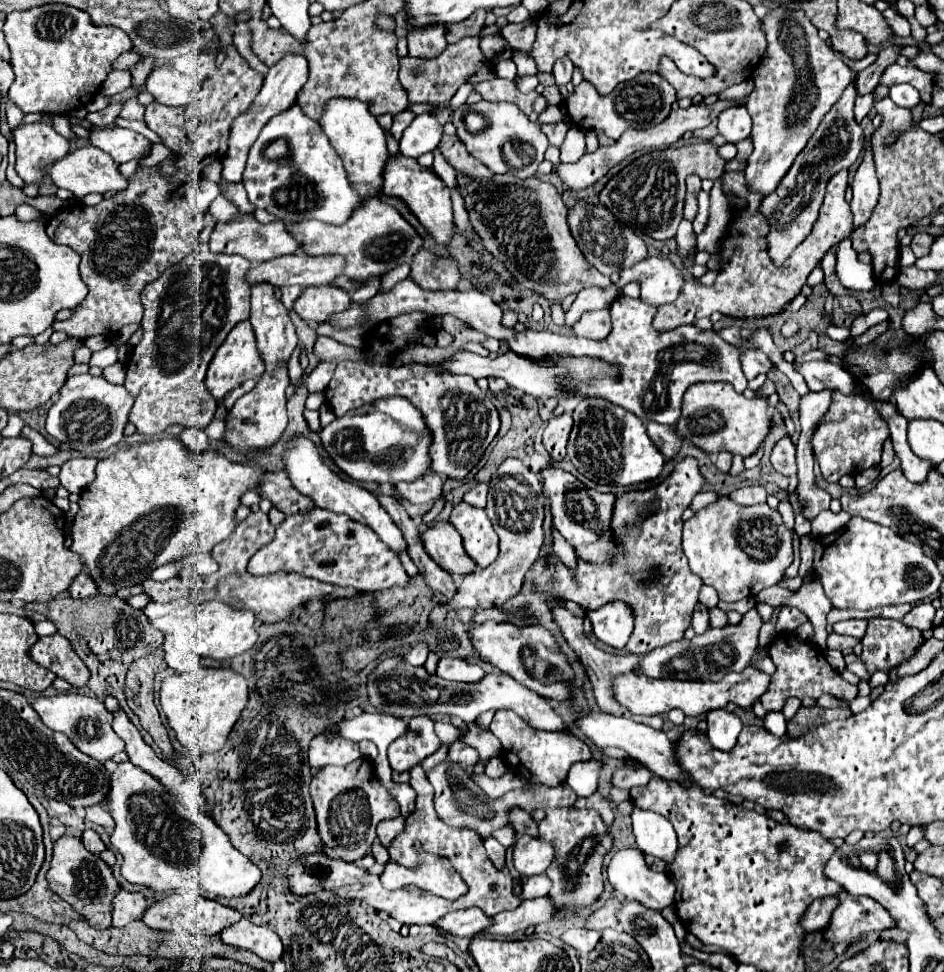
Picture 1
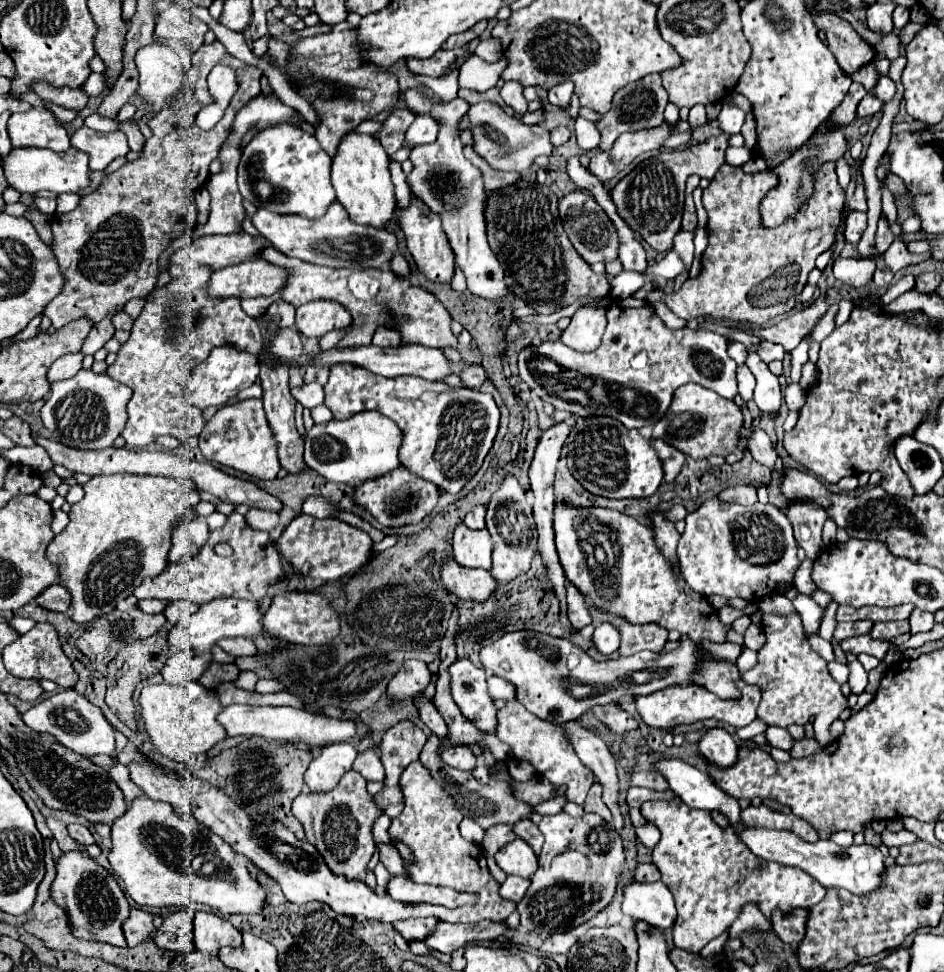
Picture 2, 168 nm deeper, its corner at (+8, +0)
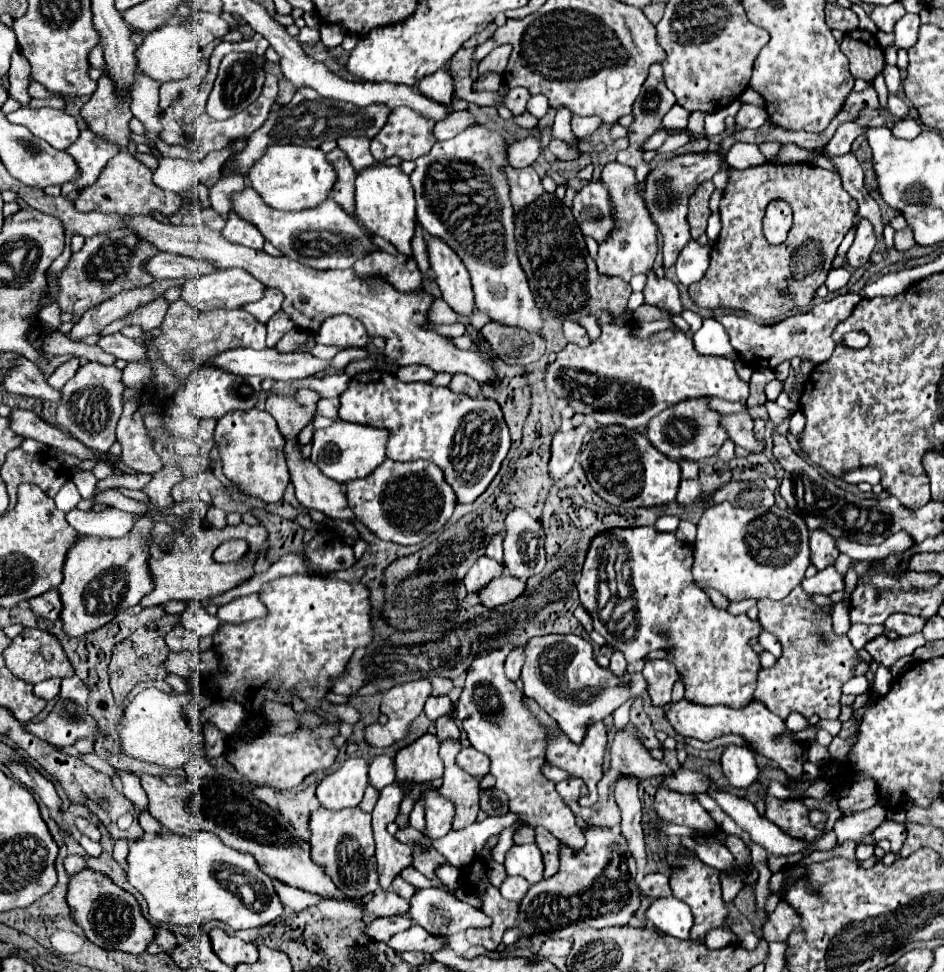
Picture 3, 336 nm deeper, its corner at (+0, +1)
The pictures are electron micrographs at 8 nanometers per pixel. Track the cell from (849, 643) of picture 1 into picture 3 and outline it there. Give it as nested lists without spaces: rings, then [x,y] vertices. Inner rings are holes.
[[[922,632],[920,634],[912,634],[912,636],[900,636],[896,640],[890,640],[888,636],[882,634],[876,640],[870,640],[866,644],[866,650],[870,652],[870,656],[878,664],[890,668],[898,658],[902,658],[906,654],[912,654],[916,648],[920,648],[924,644],[926,644],[926,640],[924,640]]]

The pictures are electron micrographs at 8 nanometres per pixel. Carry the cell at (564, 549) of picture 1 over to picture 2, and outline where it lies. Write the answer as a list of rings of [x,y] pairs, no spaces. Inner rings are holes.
[[[568,583],[568,587],[566,587],[566,599],[568,599],[568,619],[572,621],[572,625],[576,629],[582,629],[584,625],[592,623],[586,603],[584,603],[584,595],[572,583]]]

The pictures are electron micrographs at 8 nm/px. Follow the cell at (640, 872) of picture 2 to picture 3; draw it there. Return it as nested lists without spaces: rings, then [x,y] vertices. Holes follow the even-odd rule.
[[[646,874],[640,882],[638,888],[642,890],[644,896],[648,898],[664,898],[664,896],[672,896],[670,884],[668,884],[668,876],[664,874]]]

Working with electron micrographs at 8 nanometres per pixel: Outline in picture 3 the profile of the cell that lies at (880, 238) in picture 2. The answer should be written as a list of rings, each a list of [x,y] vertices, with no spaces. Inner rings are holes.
[[[900,230],[894,234],[894,248],[896,250],[910,250],[914,246],[914,236],[910,230]]]

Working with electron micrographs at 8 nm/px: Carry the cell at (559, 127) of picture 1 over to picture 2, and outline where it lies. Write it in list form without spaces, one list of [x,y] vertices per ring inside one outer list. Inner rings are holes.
[[[560,125],[560,127],[556,127],[556,129],[550,131],[550,141],[552,141],[552,145],[562,145],[562,143],[568,141],[568,137],[570,137],[570,131],[568,131],[568,127],[564,127],[564,125]]]

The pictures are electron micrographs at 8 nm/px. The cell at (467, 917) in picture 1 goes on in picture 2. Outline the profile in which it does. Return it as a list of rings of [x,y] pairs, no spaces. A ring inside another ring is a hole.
[[[424,917],[424,919],[398,921],[398,923],[394,923],[394,927],[396,927],[398,933],[402,933],[402,937],[404,937],[406,941],[412,941],[412,939],[422,939],[422,941],[424,941],[424,937],[426,937],[428,933],[432,933],[432,927],[436,929],[438,923],[440,923],[440,921],[438,921],[436,917]]]

